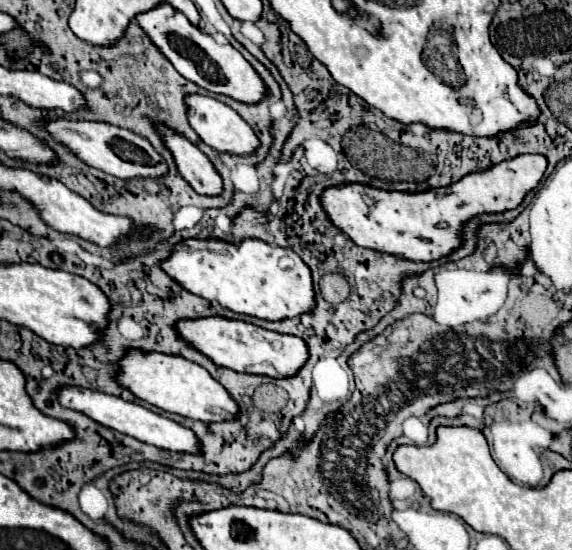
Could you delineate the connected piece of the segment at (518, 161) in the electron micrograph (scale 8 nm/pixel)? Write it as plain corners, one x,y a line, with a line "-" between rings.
524,154
504,160
484,172
464,176
460,182
422,192
386,192
362,184
328,188
322,194
322,206
332,224
348,234
358,246
394,254
412,262
432,262
450,256
462,246
462,226
480,214
502,214
520,206
524,196
538,186
548,166
542,154

